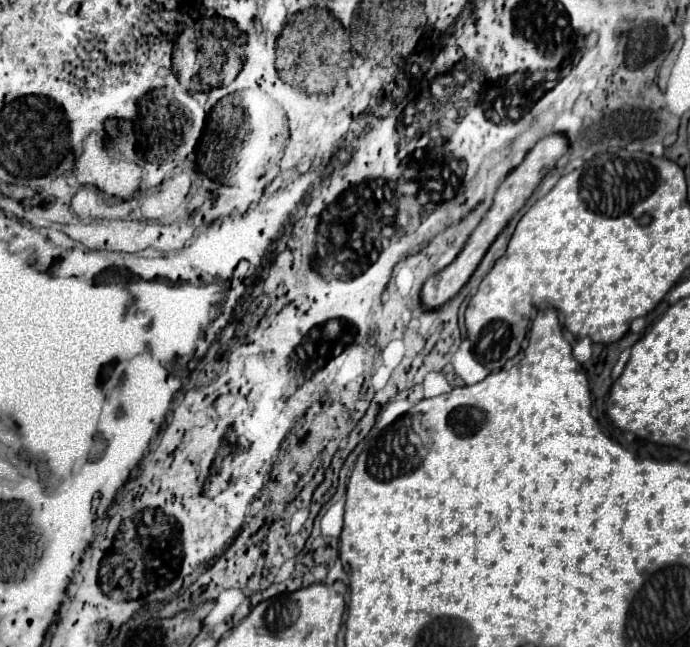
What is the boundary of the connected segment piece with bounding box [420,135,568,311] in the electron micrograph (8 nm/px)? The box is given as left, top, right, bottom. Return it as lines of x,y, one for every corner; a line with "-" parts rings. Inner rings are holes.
548,135
544,139
540,139
530,151
528,155
524,157
524,161
502,181
502,185
498,187
496,191
496,197
494,197
494,203
490,207
490,211
484,215
484,219
480,221
480,225
472,231
472,235
468,237
464,249
458,253
458,257
448,265
444,267
440,273
432,275
424,287
422,287
422,293
420,293
420,303
424,309
438,309
442,307
444,303
448,303
450,299
456,297
456,293
462,289
462,285
470,279
470,275
474,273
474,269
478,267
478,263
482,261
482,257
486,255
488,247
494,243
494,239
500,235
500,231
506,227
506,223
510,221
510,217
528,201
528,197
534,193
534,189
538,187
538,183
542,181
542,177
554,169
556,161
568,151
568,139
564,135

